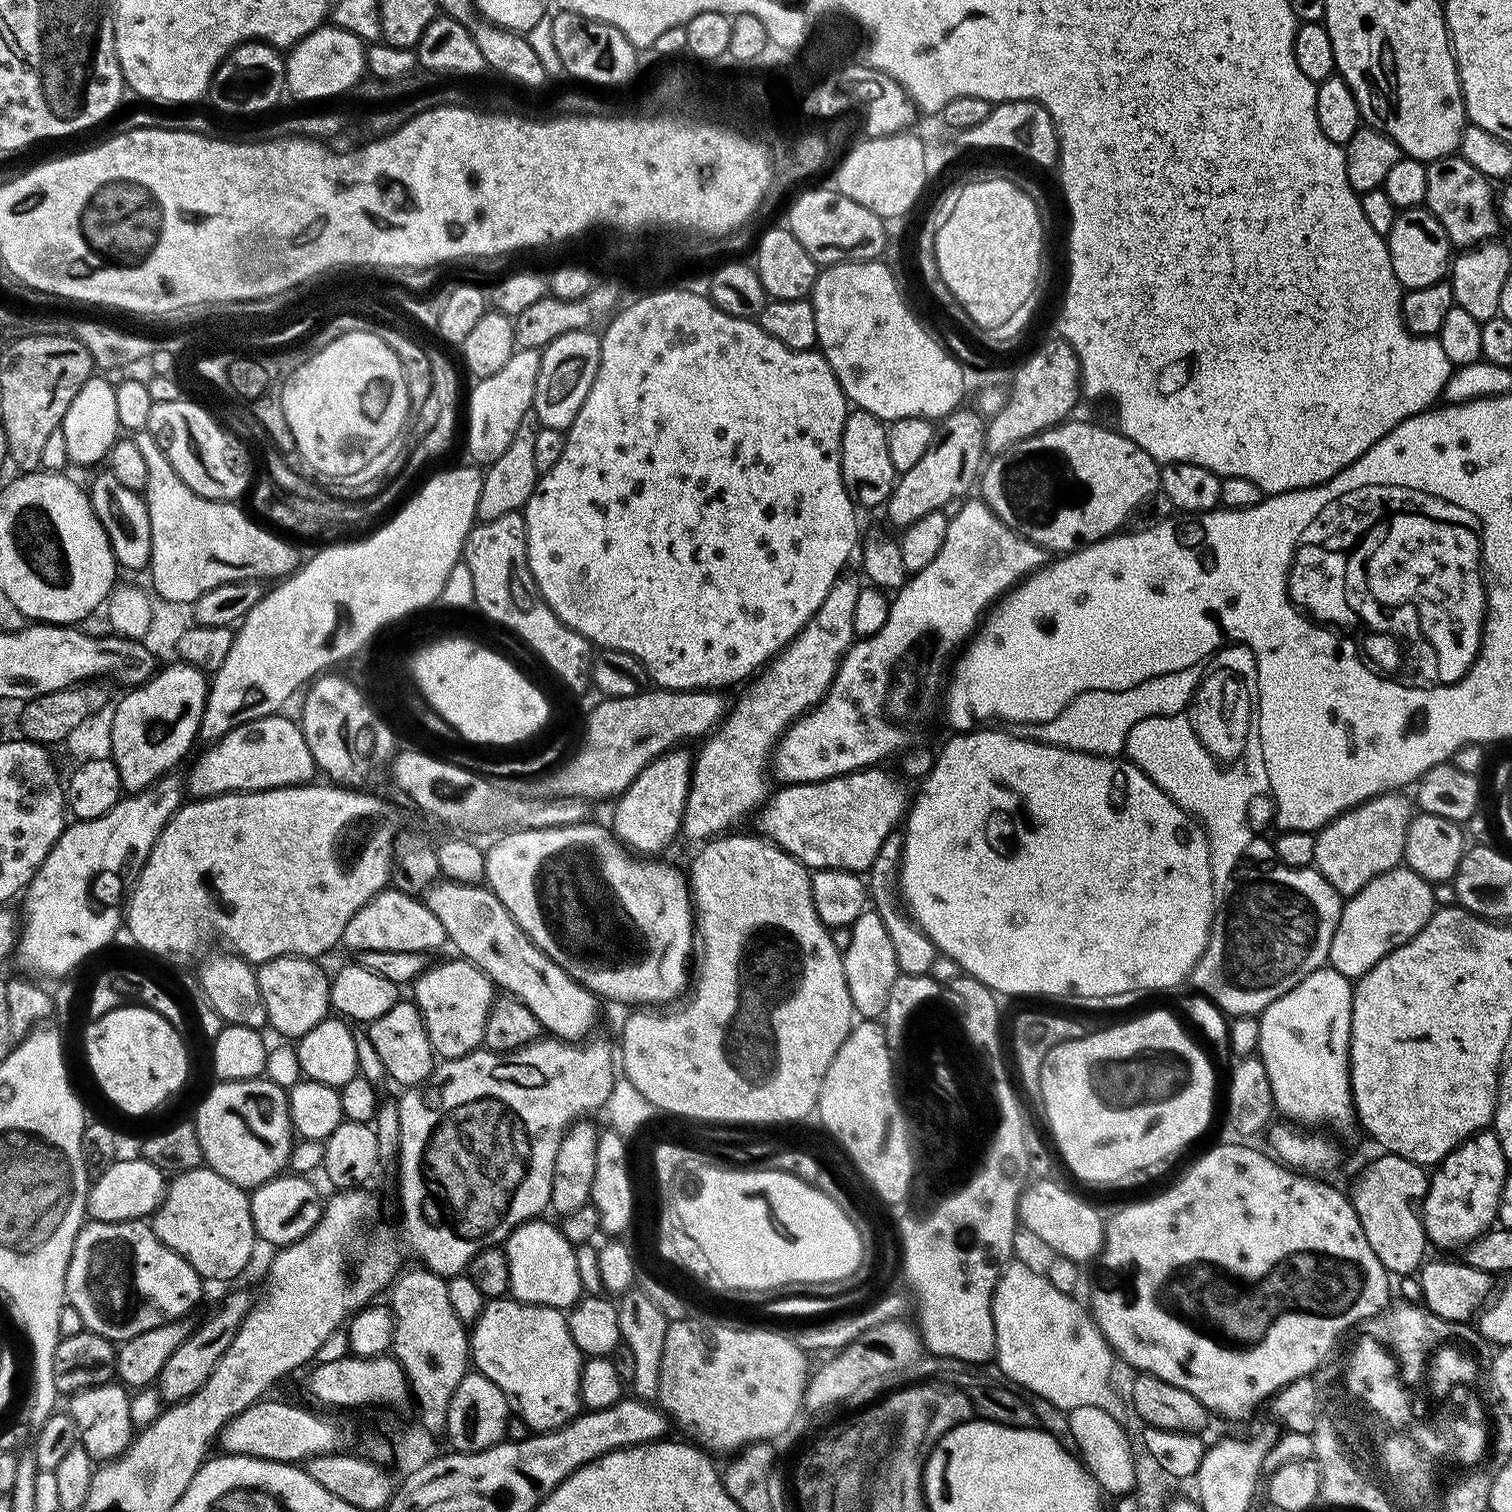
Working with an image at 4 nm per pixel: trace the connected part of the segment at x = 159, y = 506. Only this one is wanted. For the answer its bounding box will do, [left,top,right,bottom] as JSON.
[130,430,296,605]

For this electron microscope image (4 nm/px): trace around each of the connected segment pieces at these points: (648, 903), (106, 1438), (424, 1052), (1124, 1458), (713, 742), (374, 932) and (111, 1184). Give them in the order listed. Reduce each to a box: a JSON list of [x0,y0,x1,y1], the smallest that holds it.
[[485,822,694,1006],[66,1382,134,1462],[366,998,438,1086],[1068,1406,1133,1497],[682,574,861,842],[343,886,448,954],[87,1158,166,1222]]

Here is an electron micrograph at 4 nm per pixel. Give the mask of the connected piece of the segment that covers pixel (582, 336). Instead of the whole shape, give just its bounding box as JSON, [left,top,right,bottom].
[532,328,600,430]

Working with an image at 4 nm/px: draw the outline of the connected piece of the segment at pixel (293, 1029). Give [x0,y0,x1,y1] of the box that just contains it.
[256,956,332,1038]

